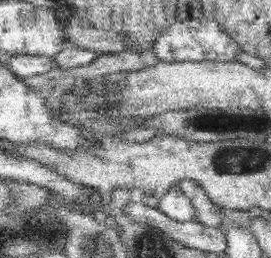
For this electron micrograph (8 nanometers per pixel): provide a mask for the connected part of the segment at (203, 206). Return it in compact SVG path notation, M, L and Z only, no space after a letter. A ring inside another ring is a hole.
M190 179L178 182L182 193L190 199L196 212L196 220L207 227L220 227L224 224L221 208L214 205L214 202L207 196L202 186Z

